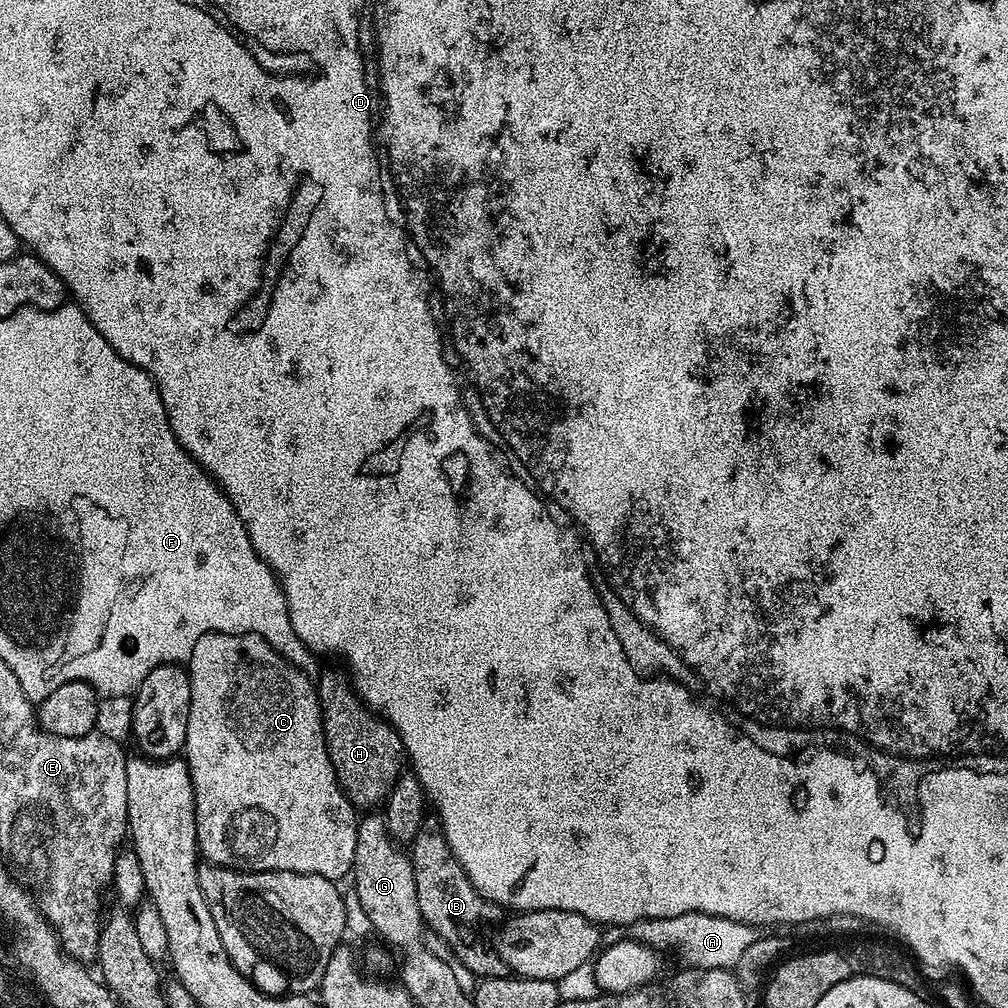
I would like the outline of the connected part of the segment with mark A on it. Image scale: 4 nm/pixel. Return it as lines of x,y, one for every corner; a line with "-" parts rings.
701,912
678,914
674,918
650,918
627,925
626,936
639,944
649,944
651,948
681,948
688,955
687,963
694,968
735,969
738,958
758,939
758,932
753,925
718,918

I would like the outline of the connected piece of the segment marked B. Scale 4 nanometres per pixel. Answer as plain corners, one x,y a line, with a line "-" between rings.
425,815
418,834
414,834
412,839
410,855
414,870
414,886
418,886
418,910
422,914
427,931
437,932
441,942
456,955
455,963
461,969
464,967
466,971
473,972
476,978
502,978
509,975
508,968
500,961
500,956
494,947
494,928
492,932
492,923
499,918
500,912
502,913
501,905
493,904
472,885
458,858
454,858
450,850
450,842
446,842
446,834
440,825
439,816

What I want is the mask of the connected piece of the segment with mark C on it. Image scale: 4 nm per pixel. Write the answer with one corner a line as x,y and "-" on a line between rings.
208,632
194,646
192,656
186,662
186,671
190,678
190,718
186,726
186,742
184,743
183,759
188,762
192,789
194,790
194,802
196,803
196,846
199,855
209,864
216,864
219,868
235,868
238,872
305,872
306,874
318,874
327,880
343,881
352,871
354,862
354,846
356,845
356,825
358,823
357,809
346,798
346,794
340,789
338,778
334,774
334,766
330,762
330,754
326,750
326,738
324,737
324,714
320,710
320,693
317,685
308,681
308,676
300,668
291,664
287,655
275,652
261,636
252,632

